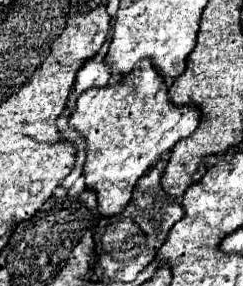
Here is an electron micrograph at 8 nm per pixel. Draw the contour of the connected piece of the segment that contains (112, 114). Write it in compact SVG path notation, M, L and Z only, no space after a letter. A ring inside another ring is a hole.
M144 60L142 64L134 64L116 84L88 88L78 96L76 110L70 118L70 126L86 138L86 188L98 192L98 206L104 216L120 214L130 202L138 178L166 150L172 150L178 140L190 136L200 122L200 110L196 106L176 106L170 102L168 84L152 64L152 60Z

